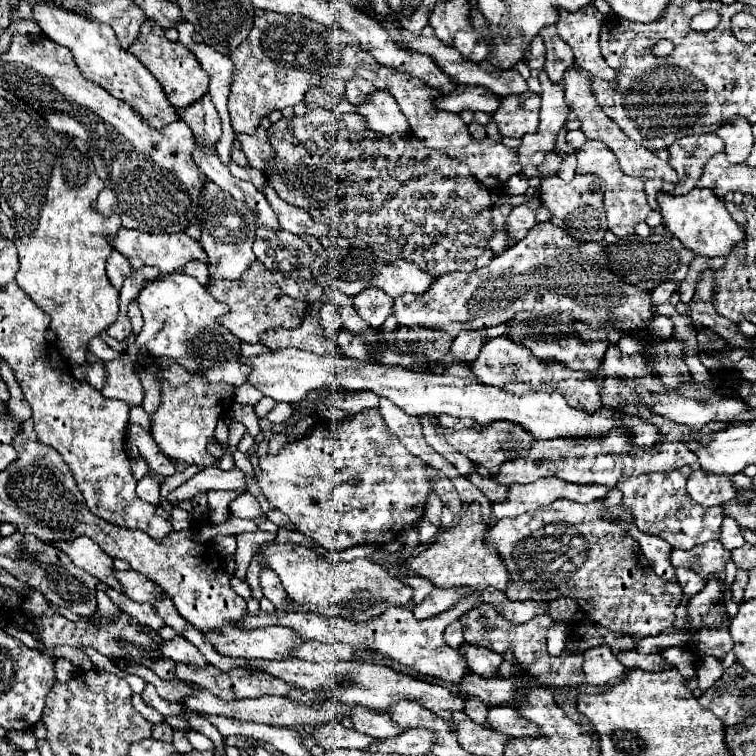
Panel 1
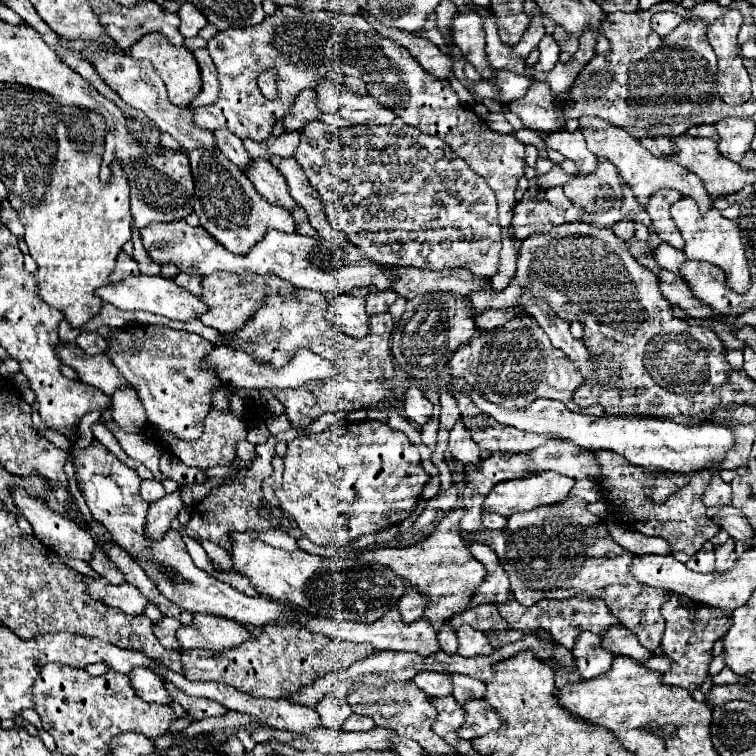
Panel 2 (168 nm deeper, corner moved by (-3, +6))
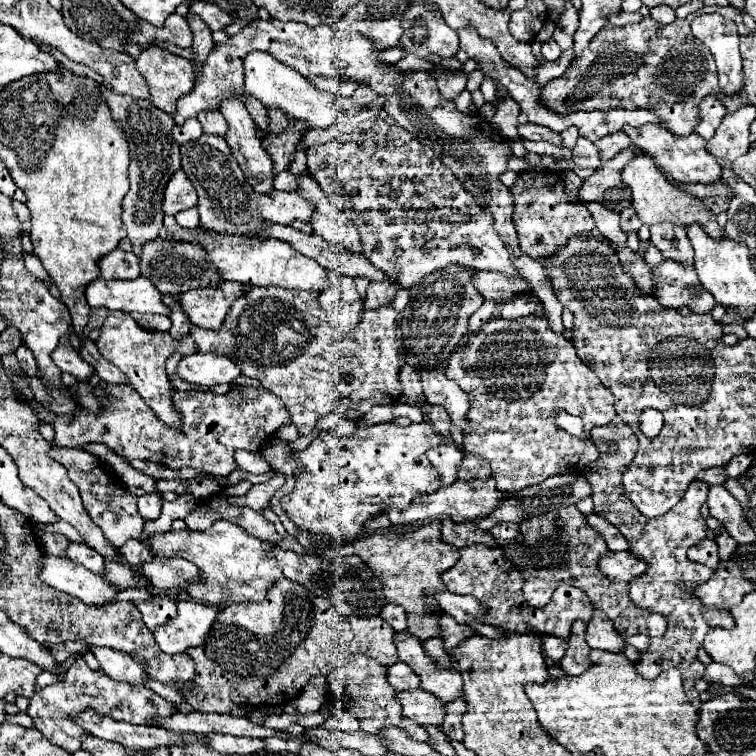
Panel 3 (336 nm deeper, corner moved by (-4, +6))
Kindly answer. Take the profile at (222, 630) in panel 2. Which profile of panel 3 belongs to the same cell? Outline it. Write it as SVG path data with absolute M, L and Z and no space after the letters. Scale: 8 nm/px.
M179 599L177 619L173 623L159 627L153 635L161 651L165 653L185 653L191 647L199 647L209 635L213 623L217 621L219 607L201 601Z

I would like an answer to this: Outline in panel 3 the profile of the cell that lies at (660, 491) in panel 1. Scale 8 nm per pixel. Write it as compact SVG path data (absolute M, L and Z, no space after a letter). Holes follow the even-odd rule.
M616 419L605 426L593 428L590 431L590 436L600 455L597 461L589 463L583 469L585 471L583 475L587 475L587 481L593 489L595 513L605 517L619 531L625 531L625 539L629 539L629 543L631 543L631 553L647 563L645 575L639 579L633 579L629 583L631 585L629 595L631 595L633 603L637 603L639 607L649 607L651 611L663 613L667 619L667 633L663 637L651 639L649 649L645 653L641 653L641 661L637 663L637 673L643 675L645 679L655 679L667 669L673 669L673 667L679 669L683 675L683 689L687 693L687 699L695 707L699 707L701 701L699 701L699 693L695 691L695 683L703 677L705 665L697 659L697 651L703 647L703 639L709 629L713 629L713 627L731 629L735 625L729 611L709 609L689 591L689 587L703 583L709 579L709 575L713 575L713 569L687 559L687 549L701 543L703 539L707 539L707 525L699 513L701 505L705 503L707 485L701 481L691 483L689 489L685 491L681 503L677 503L677 507L673 507L669 513L665 513L657 519L647 519L643 515L637 515L637 509L633 507L633 503L629 503L623 483L621 483L623 471L619 471L618 467L624 461L616 460L618 456L630 456L631 460L629 457L628 460L625 458L625 465L628 467L634 459L638 450L638 440L633 430L621 420ZM679 581L691 583L691 585L687 589L679 589L677 587Z

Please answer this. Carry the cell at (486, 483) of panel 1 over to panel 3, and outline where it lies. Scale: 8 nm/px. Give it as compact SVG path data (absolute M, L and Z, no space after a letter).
M423 369L421 381L423 381L423 393L427 401L445 407L453 425L459 427L461 433L465 433L465 427L469 427L467 393L463 393L457 383L449 381L441 369Z

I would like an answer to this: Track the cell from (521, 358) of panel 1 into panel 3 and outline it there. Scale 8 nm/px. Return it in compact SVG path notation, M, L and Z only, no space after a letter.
M551 327L539 331L479 331L457 347L445 375L469 395L471 403L471 425L463 437L463 449L489 461L501 491L521 491L551 475L577 473L599 457L589 441L565 443L565 433L551 423L555 409L581 415L586 433L617 415L613 395L577 357L573 341Z

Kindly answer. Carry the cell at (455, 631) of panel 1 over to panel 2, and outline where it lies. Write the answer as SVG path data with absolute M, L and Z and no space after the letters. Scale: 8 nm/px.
M446 623L444 629L438 633L438 643L440 643L440 649L446 653L446 655L452 655L456 653L456 647L458 647L458 639L456 639L456 633L452 631L452 627Z

